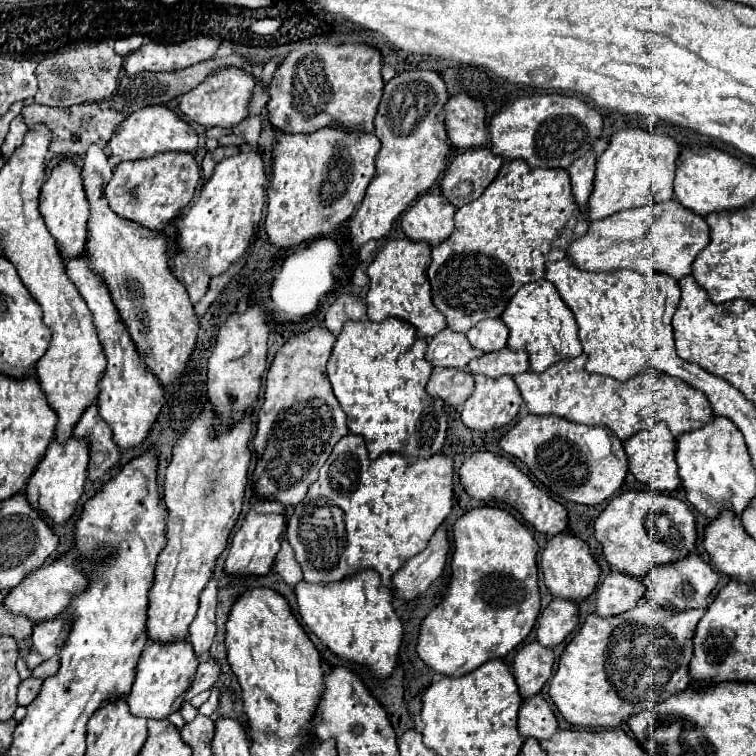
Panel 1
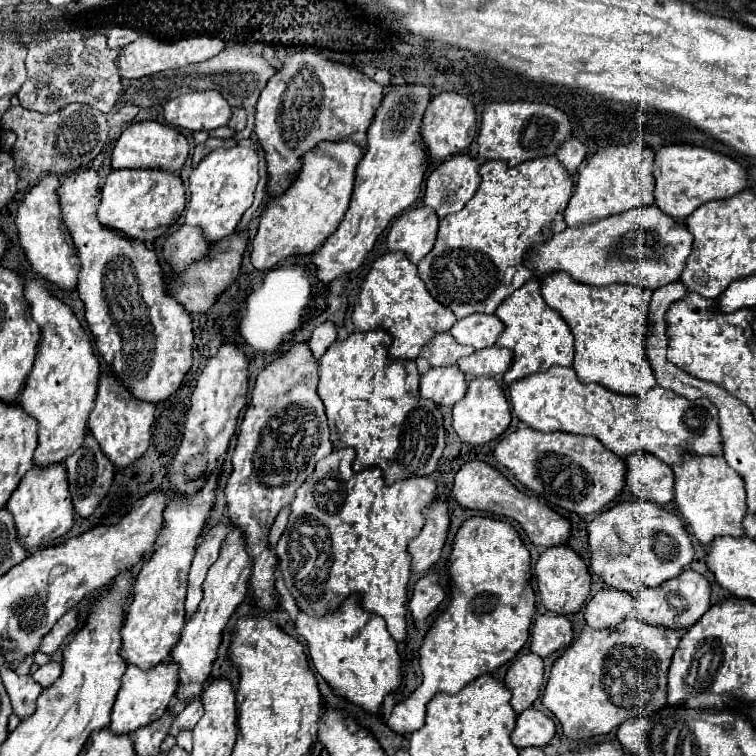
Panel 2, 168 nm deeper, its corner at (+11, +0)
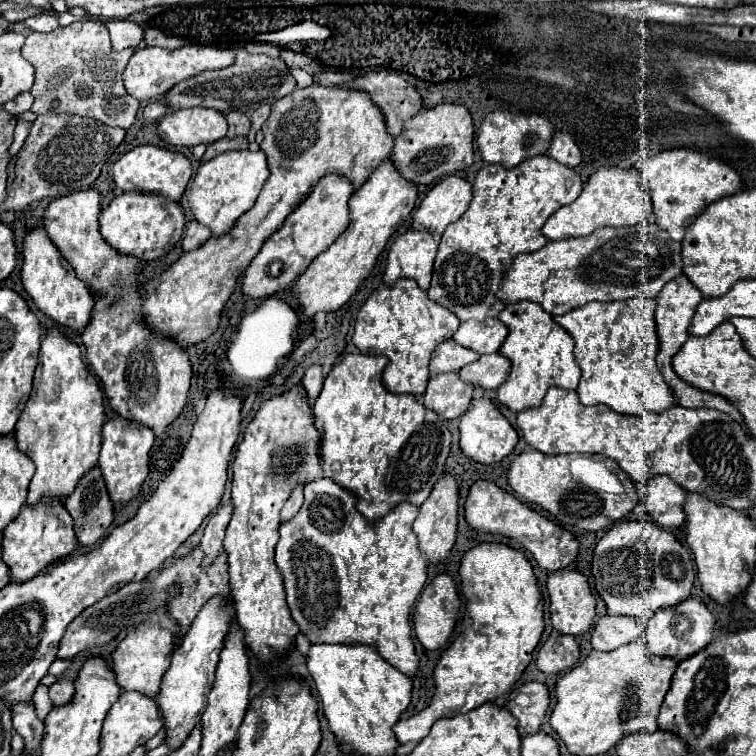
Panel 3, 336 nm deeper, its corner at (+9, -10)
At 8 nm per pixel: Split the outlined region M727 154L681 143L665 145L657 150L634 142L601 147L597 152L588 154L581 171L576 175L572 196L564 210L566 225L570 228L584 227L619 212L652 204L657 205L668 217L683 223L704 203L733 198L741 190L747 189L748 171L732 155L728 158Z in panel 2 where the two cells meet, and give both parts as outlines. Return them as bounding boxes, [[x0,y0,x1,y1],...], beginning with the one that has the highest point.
[[564,142,655,228],[653,143,748,223]]

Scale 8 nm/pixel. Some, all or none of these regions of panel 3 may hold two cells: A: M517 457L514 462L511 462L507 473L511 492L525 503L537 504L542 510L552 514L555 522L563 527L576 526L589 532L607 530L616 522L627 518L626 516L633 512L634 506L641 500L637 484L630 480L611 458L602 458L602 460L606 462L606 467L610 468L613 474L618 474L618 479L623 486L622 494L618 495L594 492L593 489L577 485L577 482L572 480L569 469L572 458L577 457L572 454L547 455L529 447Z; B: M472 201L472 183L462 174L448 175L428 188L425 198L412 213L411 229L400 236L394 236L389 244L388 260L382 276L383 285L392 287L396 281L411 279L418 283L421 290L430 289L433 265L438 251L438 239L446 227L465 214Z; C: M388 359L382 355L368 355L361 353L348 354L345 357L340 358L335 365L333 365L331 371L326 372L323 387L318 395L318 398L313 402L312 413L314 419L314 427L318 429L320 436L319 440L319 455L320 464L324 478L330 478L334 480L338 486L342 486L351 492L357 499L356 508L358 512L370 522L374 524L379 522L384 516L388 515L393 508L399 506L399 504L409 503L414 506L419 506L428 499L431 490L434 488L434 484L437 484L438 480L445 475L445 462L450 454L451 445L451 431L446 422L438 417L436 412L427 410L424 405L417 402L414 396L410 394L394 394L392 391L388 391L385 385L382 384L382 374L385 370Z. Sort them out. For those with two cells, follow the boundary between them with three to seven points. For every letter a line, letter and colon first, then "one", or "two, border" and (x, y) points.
A: one
B: two, border (411, 229), (428, 231), (437, 240)
C: one

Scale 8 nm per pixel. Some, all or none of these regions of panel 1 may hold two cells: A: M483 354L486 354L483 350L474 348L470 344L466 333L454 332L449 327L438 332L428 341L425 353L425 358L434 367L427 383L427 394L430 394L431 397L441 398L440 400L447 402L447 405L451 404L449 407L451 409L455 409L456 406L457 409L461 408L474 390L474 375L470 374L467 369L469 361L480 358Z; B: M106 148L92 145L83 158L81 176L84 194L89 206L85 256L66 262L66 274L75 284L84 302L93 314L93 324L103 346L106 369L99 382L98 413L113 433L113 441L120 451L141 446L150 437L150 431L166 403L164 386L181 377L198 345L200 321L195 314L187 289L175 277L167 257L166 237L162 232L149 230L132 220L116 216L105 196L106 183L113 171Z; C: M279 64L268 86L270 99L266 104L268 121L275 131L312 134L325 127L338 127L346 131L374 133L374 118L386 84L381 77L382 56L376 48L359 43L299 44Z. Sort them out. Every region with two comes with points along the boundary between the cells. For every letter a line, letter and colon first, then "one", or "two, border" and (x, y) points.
A: two, border (434, 368), (436, 366), (466, 368)
B: two, border (86, 256), (88, 266), (108, 291), (119, 320), (126, 329), (140, 361), (163, 386)
C: one

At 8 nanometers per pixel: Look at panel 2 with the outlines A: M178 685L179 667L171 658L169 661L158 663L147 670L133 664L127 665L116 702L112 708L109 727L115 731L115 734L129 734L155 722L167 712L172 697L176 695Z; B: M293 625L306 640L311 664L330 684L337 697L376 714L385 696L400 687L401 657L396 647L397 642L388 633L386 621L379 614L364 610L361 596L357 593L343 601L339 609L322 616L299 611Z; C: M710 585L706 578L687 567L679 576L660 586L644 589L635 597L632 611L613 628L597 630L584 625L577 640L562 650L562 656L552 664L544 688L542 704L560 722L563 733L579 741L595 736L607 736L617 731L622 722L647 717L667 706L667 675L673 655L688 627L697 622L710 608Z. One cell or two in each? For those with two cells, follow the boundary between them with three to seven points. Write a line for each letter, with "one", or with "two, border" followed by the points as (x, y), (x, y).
A: one
B: one
C: two, border (628, 616), (634, 616), (654, 625), (678, 626), (686, 629)

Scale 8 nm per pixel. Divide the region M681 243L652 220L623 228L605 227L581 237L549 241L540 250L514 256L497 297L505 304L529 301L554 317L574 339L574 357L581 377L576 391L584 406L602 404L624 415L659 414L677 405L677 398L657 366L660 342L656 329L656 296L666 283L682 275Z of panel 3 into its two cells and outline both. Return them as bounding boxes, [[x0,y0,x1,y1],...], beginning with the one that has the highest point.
[[497,220,683,316],[553,297,677,415]]

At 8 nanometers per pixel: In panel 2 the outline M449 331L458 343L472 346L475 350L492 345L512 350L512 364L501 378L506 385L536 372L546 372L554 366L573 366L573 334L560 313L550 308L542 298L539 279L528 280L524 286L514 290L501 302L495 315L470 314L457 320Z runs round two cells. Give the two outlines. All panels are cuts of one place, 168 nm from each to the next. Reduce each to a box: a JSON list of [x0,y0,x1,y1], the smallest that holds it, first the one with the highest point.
[[495,279,573,385],[449,313,504,350]]

